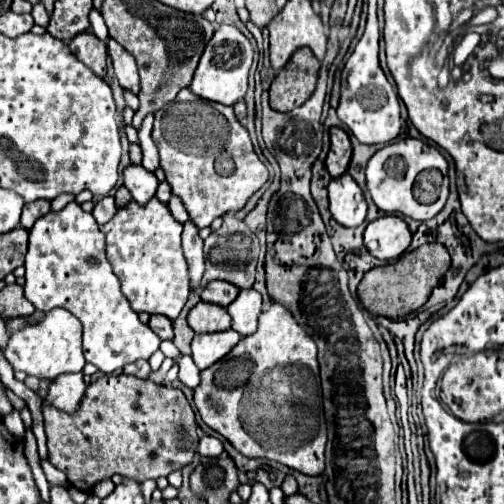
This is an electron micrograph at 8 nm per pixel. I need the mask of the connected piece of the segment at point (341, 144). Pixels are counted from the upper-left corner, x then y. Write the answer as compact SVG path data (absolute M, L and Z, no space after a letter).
M332 128L330 130L330 152L326 158L326 168L332 178L338 178L346 172L348 162L352 158L352 144L348 134L342 128Z

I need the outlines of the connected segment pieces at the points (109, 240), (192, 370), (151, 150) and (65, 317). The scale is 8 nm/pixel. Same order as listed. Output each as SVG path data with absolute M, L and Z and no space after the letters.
M152 198L148 206L136 206L130 202L126 208L116 210L114 218L100 226L106 234L106 252L114 268L114 274L122 282L122 292L130 300L134 312L162 314L174 320L184 308L188 290L188 264L184 262L180 234L182 224L178 224L168 206Z
M180 356L178 366L180 366L180 374L178 374L180 382L186 384L188 388L196 388L200 384L200 370L194 364L192 356Z
M148 114L144 118L144 122L142 122L142 128L140 128L140 132L138 132L138 136L140 136L140 148L142 148L142 152L144 152L142 166L144 166L146 170L150 170L150 172L158 170L158 166L160 166L160 158L158 158L156 144L154 144L154 142L152 142L152 138L150 138L153 122L154 114Z
M62 308L50 310L40 324L26 326L14 332L10 336L8 348L4 350L4 356L14 370L22 370L26 374L34 374L46 380L54 380L56 376L68 374L68 372L80 372L86 364L82 354L80 322L76 322L76 318L72 318L72 314L64 312Z

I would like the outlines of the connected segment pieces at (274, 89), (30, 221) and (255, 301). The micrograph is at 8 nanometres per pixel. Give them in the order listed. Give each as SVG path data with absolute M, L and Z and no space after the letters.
M308 48L296 50L270 86L272 110L290 112L302 106L316 88L318 70L320 62Z
M32 202L26 204L22 210L22 218L20 218L20 226L30 230L34 226L34 222L42 216L46 216L50 212L50 202Z
M240 290L236 300L226 310L232 316L232 330L236 330L240 336L250 336L258 326L262 298L256 290Z

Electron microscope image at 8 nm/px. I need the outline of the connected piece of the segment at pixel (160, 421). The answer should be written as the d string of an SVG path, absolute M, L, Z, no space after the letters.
M108 374L92 382L86 388L76 414L62 412L54 406L42 406L42 414L52 466L62 470L68 476L68 482L84 492L90 492L98 482L112 478L114 474L144 482L148 478L158 480L160 476L168 476L174 470L182 470L192 462L200 440L194 410L182 390L126 374Z

